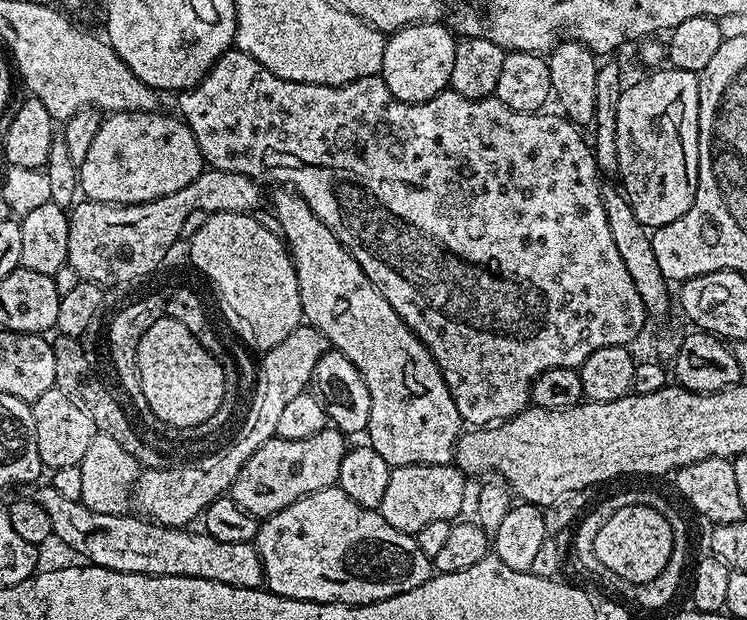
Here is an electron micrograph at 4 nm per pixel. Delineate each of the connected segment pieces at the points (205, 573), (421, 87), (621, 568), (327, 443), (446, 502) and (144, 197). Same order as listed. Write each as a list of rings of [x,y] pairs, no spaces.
[[[51,482],[36,487],[31,489],[30,498],[46,510],[53,537],[57,541],[60,539],[66,547],[73,548],[80,555],[77,557],[89,564],[130,574],[206,578],[210,582],[239,588],[261,587],[262,569],[255,543],[218,542],[218,538],[209,536],[203,530],[188,532],[192,530],[187,527],[168,528],[136,514],[98,514],[98,510],[90,510],[79,500],[71,500],[66,498],[66,494],[54,490]]]
[[[447,23],[408,24],[391,33],[384,41],[384,57],[380,76],[390,86],[395,100],[421,104],[445,91],[450,85],[450,70],[454,70],[454,50],[458,40]]]
[[[646,505],[625,506],[610,515],[594,541],[594,554],[608,574],[625,580],[629,586],[645,584],[650,578],[658,578],[670,562],[670,550],[674,534],[670,534],[670,522],[658,514],[658,510]]]
[[[331,426],[301,440],[273,436],[262,442],[262,446],[250,454],[246,466],[238,470],[238,478],[234,478],[230,489],[232,500],[250,515],[267,518],[296,500],[301,500],[303,496],[333,487],[340,479],[342,458],[350,447],[349,441],[344,440],[347,440],[345,433]]]
[[[455,463],[392,468],[390,482],[378,511],[382,518],[386,518],[386,522],[390,522],[390,526],[394,526],[394,530],[413,534],[430,522],[455,521],[463,513],[460,511],[464,508],[464,480],[466,481],[465,473]]]
[[[114,112],[101,123],[90,151],[86,153],[86,162],[78,165],[78,188],[87,199],[107,204],[150,202],[174,194],[174,190],[182,190],[182,186],[190,186],[190,182],[205,171],[204,155],[188,125],[179,115],[163,116],[162,112]]]

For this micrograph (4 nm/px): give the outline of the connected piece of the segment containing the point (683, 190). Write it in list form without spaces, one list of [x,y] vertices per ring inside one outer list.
[[[661,67],[637,84],[629,83],[618,102],[619,179],[638,222],[655,230],[682,218],[694,202],[698,186],[697,73]]]

